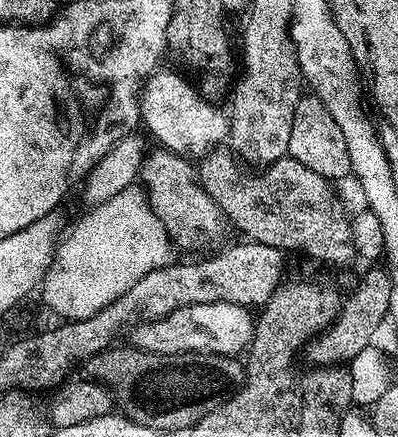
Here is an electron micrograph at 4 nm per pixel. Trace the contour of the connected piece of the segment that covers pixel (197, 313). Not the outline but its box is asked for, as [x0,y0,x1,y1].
[132,304,255,356]

